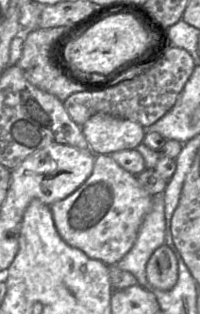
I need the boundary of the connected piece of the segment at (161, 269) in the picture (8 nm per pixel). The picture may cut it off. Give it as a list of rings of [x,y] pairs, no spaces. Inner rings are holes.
[[[166,245],[159,246],[146,264],[146,278],[159,290],[170,290],[178,279],[178,264],[173,251]]]

